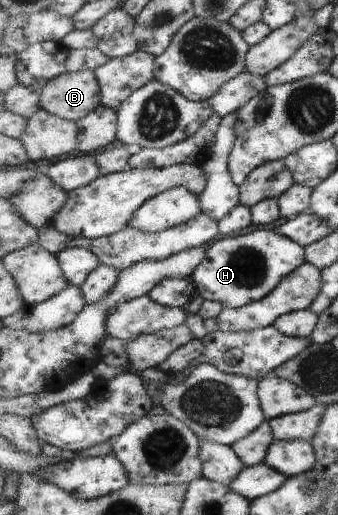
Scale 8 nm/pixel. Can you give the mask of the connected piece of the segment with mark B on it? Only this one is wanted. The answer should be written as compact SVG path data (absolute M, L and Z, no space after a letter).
M97 70L71 71L45 86L42 107L79 122L104 105L102 90Z

